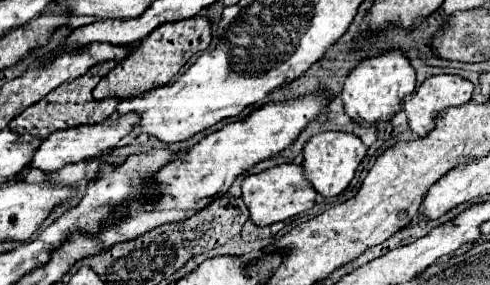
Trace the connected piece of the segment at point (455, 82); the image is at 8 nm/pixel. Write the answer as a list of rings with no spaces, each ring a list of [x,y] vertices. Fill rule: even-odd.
[[[436,75],[426,79],[412,99],[404,101],[404,113],[408,115],[410,129],[424,137],[434,129],[436,117],[448,107],[460,107],[470,101],[474,85],[458,75]]]

